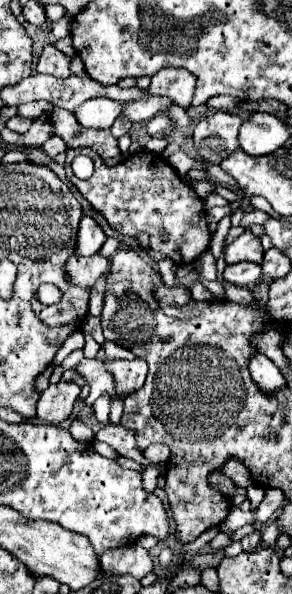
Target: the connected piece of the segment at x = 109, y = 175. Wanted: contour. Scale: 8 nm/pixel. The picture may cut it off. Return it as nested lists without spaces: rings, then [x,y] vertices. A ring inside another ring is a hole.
[[[68,148],[66,150],[66,178],[78,188],[78,192],[90,202],[90,206],[100,212],[106,222],[116,230],[120,238],[138,238],[140,232],[150,234],[148,256],[152,260],[168,258],[178,266],[198,260],[210,248],[210,230],[206,226],[206,214],[202,200],[196,196],[190,184],[186,184],[166,158],[154,152],[136,152],[116,166],[106,166],[98,156],[92,156],[88,148]],[[74,154],[88,154],[94,160],[94,174],[88,180],[78,180],[70,170],[70,160]],[[160,232],[168,232],[168,242],[160,240]]]

